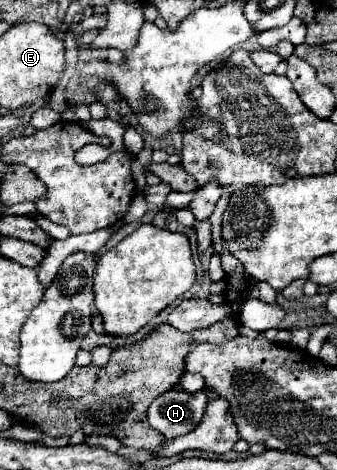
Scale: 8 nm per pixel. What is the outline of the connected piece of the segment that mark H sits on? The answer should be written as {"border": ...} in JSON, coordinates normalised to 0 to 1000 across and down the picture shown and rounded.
{"border":[[[504,828],[451,853],[439,870],[439,896],[499,938],[552,926],[588,909],[611,874],[617,832],[522,832]]]}

